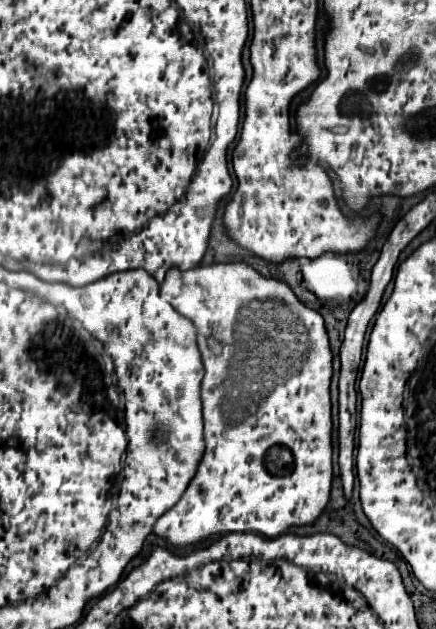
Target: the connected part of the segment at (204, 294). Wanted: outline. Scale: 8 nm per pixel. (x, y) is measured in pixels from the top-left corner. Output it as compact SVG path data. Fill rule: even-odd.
M218 263L218 265L202 265L194 267L190 271L170 271L166 275L166 283L160 285L160 295L168 303L174 305L174 309L188 317L196 329L198 329L198 347L202 353L202 361L206 367L206 375L202 381L202 414L204 421L205 451L202 463L198 467L198 473L190 481L190 487L186 489L186 495L170 509L166 511L158 523L154 525L154 533L168 539L172 545L184 547L200 543L212 535L224 535L224 533L260 533L264 537L278 537L280 533L286 533L288 527L296 525L308 525L318 519L322 509L328 505L330 499L330 485L332 485L332 415L330 415L330 377L332 377L332 351L324 327L322 315L312 311L310 307L298 303L296 295L280 283L278 279L266 279L258 271L254 271L246 263ZM230 359L254 359L254 375L256 379L226 379L228 377L228 365Z

